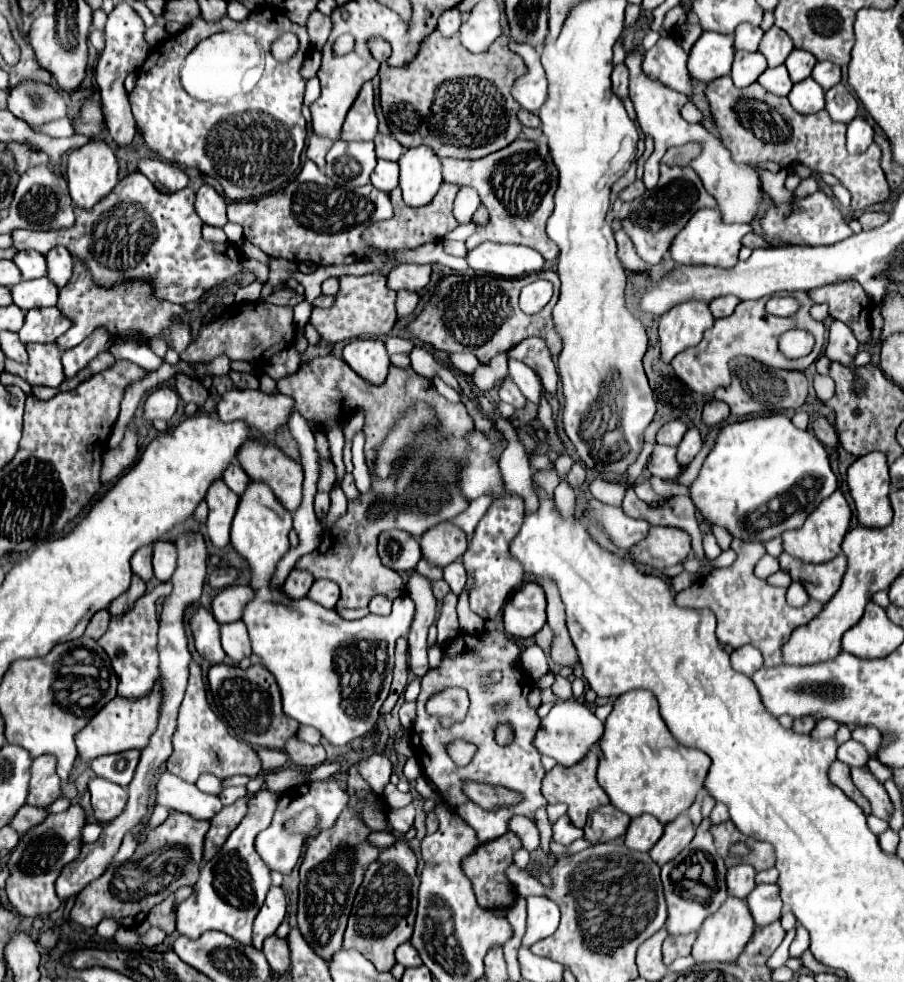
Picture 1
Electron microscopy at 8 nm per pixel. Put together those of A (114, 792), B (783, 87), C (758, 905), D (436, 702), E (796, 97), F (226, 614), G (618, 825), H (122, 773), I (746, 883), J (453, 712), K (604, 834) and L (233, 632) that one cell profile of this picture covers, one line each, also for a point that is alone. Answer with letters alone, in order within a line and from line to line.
A
B
C
D J
E
F
G K
H
I
L

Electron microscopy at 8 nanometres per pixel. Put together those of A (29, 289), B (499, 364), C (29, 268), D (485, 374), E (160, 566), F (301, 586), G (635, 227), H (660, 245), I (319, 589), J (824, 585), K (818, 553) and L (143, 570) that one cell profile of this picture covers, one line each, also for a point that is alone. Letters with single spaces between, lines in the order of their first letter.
A
B D
C
E
F
G H
I
J
K
L

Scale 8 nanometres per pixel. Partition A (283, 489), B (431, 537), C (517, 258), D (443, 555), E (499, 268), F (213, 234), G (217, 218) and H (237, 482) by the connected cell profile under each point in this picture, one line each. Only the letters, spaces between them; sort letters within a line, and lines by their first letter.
A
B D
C E
F
G
H

